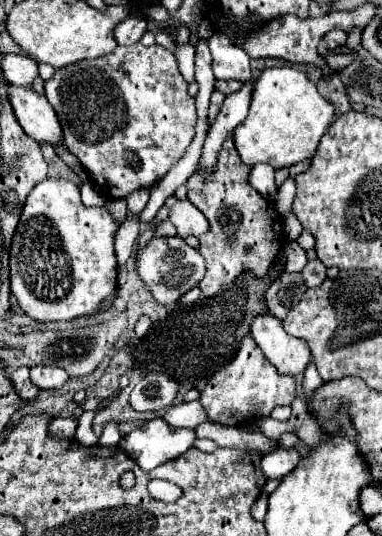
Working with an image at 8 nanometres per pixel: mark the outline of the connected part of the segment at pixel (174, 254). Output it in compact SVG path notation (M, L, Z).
M155 237L137 255L137 273L141 281L151 289L153 299L159 305L177 305L179 299L191 291L205 275L205 261L201 253L189 247L181 237Z

